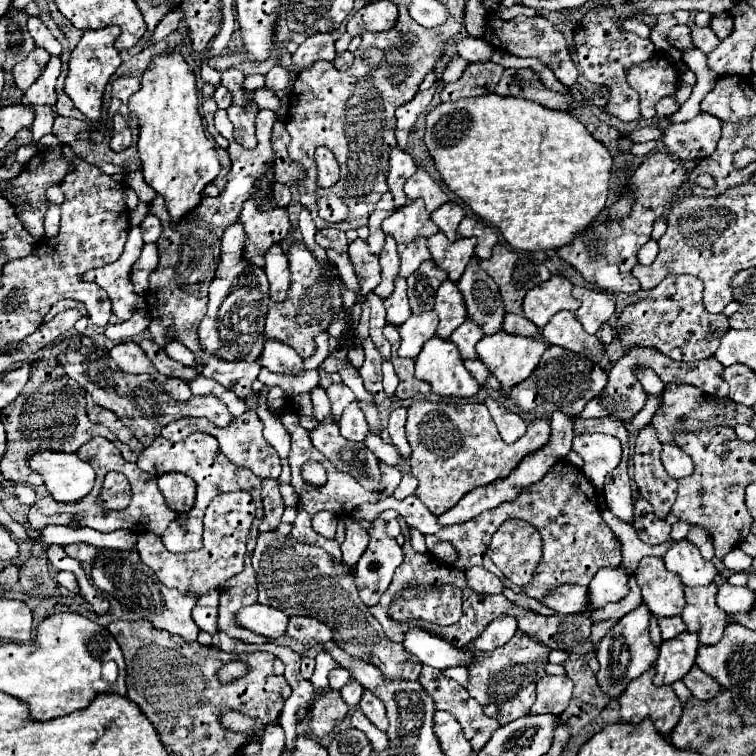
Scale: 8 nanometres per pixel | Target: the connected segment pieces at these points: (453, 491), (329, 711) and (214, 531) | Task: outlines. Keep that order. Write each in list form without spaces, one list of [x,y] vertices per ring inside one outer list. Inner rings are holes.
[[[414,400],[414,404],[408,408],[406,436],[412,446],[412,458],[410,458],[412,476],[418,480],[418,488],[414,494],[422,500],[424,506],[428,506],[428,510],[434,516],[440,516],[446,510],[450,510],[452,506],[456,506],[464,494],[468,494],[470,490],[474,490],[478,486],[488,486],[496,480],[506,478],[522,462],[522,458],[526,454],[532,454],[538,448],[542,448],[550,438],[550,420],[534,420],[520,440],[516,440],[514,444],[506,444],[500,438],[496,424],[484,404],[452,406],[452,404],[444,404],[444,402],[434,404],[428,400]]]
[[[324,692],[320,700],[314,702],[312,710],[310,710],[312,718],[310,718],[310,730],[314,732],[316,738],[328,736],[334,726],[346,718],[348,714],[348,706],[344,704],[340,692]]]
[[[228,492],[216,496],[206,510],[206,526],[204,526],[204,546],[198,552],[168,552],[160,540],[160,536],[152,532],[144,532],[138,536],[136,550],[146,566],[150,566],[156,576],[168,586],[180,592],[194,590],[198,596],[206,594],[212,588],[220,588],[228,578],[240,574],[244,570],[244,554],[246,554],[246,536],[250,532],[254,520],[256,506],[248,492]]]

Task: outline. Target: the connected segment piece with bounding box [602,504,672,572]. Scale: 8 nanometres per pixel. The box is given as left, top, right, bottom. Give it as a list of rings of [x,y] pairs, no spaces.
[[[602,504],[602,516],[608,522],[608,526],[618,534],[618,538],[622,542],[622,564],[620,566],[624,570],[628,570],[628,572],[634,572],[638,568],[640,560],[646,558],[646,556],[658,556],[658,558],[662,558],[664,552],[668,552],[668,544],[672,544],[672,538],[666,540],[660,546],[648,546],[648,544],[644,544],[638,538],[638,534],[634,532],[634,528],[630,524],[614,518],[604,504]]]

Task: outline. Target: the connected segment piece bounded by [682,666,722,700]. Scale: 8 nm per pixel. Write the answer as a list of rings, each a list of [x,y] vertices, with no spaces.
[[[692,666],[692,670],[684,676],[684,680],[682,680],[690,690],[692,690],[692,694],[698,698],[698,700],[712,700],[712,698],[716,698],[718,694],[720,694],[720,684],[714,680],[714,678],[710,678],[708,674],[704,674],[698,666]]]

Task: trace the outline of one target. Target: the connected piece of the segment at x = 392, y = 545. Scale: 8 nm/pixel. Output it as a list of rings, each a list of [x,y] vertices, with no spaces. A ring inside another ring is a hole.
[[[380,516],[370,522],[370,544],[356,566],[356,588],[364,604],[378,604],[380,596],[392,582],[394,570],[404,562],[404,550],[396,538],[386,534],[386,520]]]

